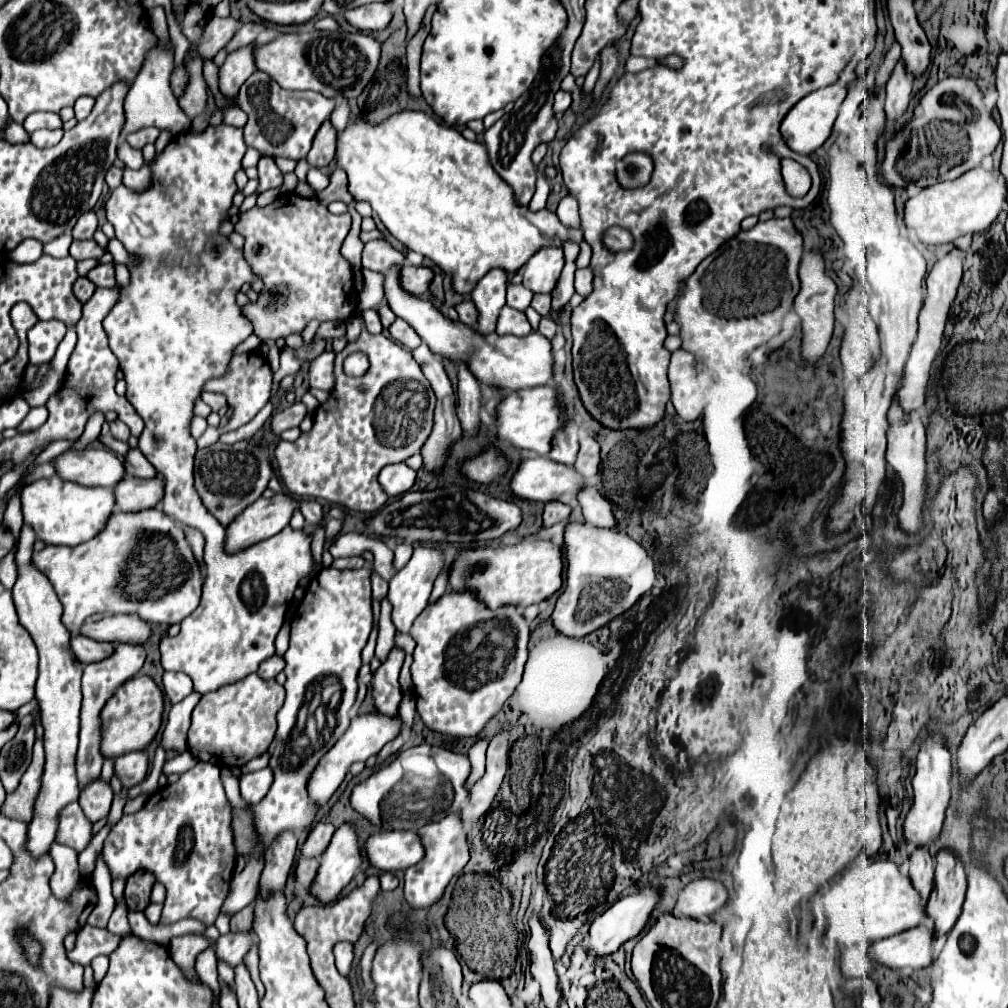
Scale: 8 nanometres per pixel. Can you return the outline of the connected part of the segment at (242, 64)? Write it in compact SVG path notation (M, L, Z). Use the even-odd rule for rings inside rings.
M246 46L244 50L236 50L236 54L230 54L226 62L218 68L218 90L228 100L236 100L236 94L244 80L256 72L256 66L252 62L252 46Z

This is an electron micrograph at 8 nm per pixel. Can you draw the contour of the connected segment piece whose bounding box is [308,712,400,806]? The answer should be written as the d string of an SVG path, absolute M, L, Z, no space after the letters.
M380 712L356 716L350 722L344 736L320 758L320 762L316 764L314 772L308 778L308 796L314 802L314 806L322 806L324 802L328 802L328 798L336 792L336 788L344 780L350 764L354 764L358 760L366 762L370 756L378 754L382 750L382 746L386 742L390 742L394 736L398 736L398 734L400 734L400 718L388 718L388 716L380 714Z

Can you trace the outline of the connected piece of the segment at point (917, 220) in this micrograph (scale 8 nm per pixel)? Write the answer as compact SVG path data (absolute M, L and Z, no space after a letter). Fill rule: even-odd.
M974 168L956 180L940 182L920 190L904 202L904 226L914 230L924 244L954 242L956 238L986 230L1000 214L1006 196L1004 182L988 168Z

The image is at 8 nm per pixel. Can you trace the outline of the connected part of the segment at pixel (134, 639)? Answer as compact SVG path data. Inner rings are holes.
M118 614L118 616L104 616L98 622L84 622L78 634L104 642L144 644L150 636L150 626L142 618L136 618L132 614Z

